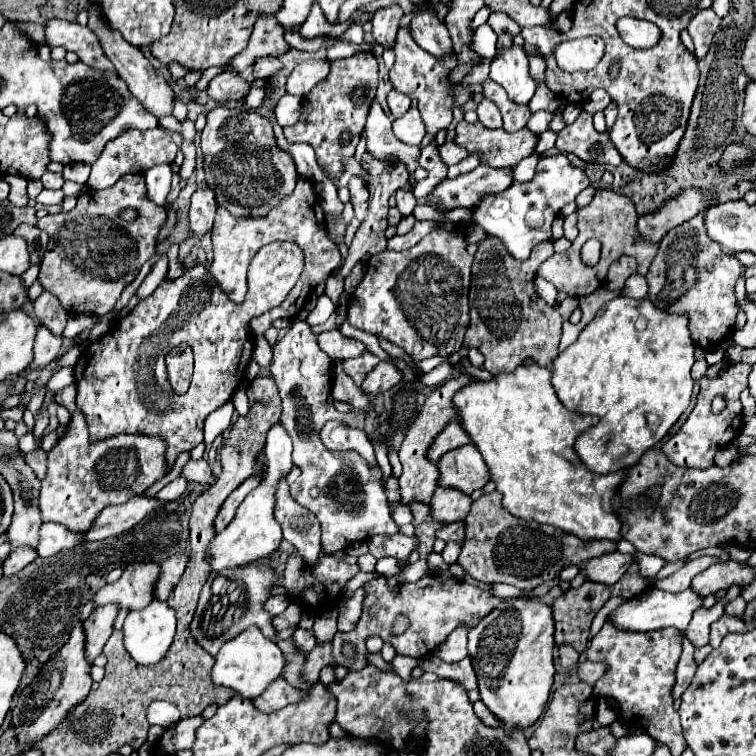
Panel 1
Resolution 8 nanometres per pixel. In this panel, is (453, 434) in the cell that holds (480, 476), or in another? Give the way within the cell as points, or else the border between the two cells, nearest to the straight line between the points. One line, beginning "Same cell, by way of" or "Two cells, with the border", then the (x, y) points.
Two cells, with the border (437, 462), (448, 451), (463, 447), (471, 442)

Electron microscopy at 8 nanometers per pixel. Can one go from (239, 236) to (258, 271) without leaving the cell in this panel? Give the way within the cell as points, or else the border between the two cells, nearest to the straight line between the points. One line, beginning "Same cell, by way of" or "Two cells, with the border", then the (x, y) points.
Two cells, with the border (227, 295), (234, 303), (244, 301), (247, 270), (256, 253), (264, 245), (268, 245), (268, 243), (287, 241)

